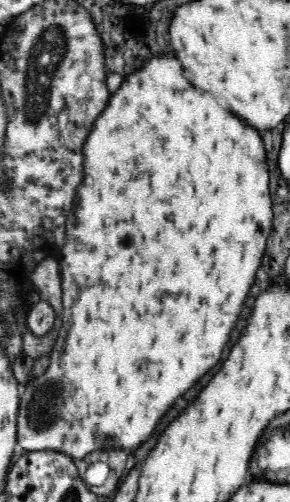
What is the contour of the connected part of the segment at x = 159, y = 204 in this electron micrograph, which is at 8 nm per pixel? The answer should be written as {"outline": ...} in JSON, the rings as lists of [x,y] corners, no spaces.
{"outline":[[[161,52],[159,57],[153,55],[153,57],[145,59],[145,63],[143,63],[139,69],[135,69],[133,73],[130,73],[125,76],[125,79],[122,79],[123,83],[121,83],[121,87],[119,87],[115,93],[111,92],[111,97],[109,97],[109,101],[107,101],[109,105],[105,105],[105,109],[97,115],[95,125],[90,127],[89,133],[85,138],[82,149],[82,178],[80,184],[76,187],[75,196],[72,197],[72,212],[68,215],[68,223],[65,229],[65,243],[63,243],[63,246],[58,246],[58,248],[61,249],[57,261],[62,288],[62,327],[58,332],[57,339],[52,345],[53,353],[51,353],[50,357],[51,363],[49,363],[47,370],[39,377],[36,377],[35,381],[33,381],[33,383],[27,387],[23,395],[21,395],[17,415],[16,444],[21,445],[27,452],[40,449],[57,450],[71,456],[75,461],[85,457],[86,453],[92,452],[93,450],[110,448],[111,446],[121,446],[121,448],[127,450],[127,453],[132,454],[133,449],[135,449],[141,441],[146,439],[148,435],[153,433],[153,428],[157,421],[159,421],[159,417],[163,415],[163,411],[167,411],[167,409],[173,405],[171,401],[175,401],[175,399],[177,399],[183,391],[187,391],[197,379],[201,379],[201,377],[209,371],[209,367],[215,367],[215,365],[219,363],[221,351],[223,351],[223,347],[225,347],[227,341],[229,341],[229,333],[231,333],[231,331],[235,329],[235,325],[237,325],[239,313],[241,313],[241,309],[243,309],[243,303],[245,303],[247,293],[251,284],[254,282],[253,279],[255,279],[255,270],[262,261],[266,247],[265,241],[267,241],[267,237],[269,237],[269,233],[271,233],[271,221],[273,221],[273,215],[271,215],[271,213],[273,213],[273,203],[271,203],[271,191],[269,191],[269,167],[267,167],[265,147],[263,147],[263,139],[261,139],[259,131],[253,129],[251,125],[245,125],[245,121],[241,121],[241,117],[237,117],[227,105],[221,105],[221,103],[215,99],[213,93],[205,93],[205,91],[197,89],[197,87],[193,85],[191,79],[193,79],[193,77],[189,77],[189,73],[185,73],[185,67],[181,67],[181,61],[177,61],[177,57],[175,57],[173,53]]]}

